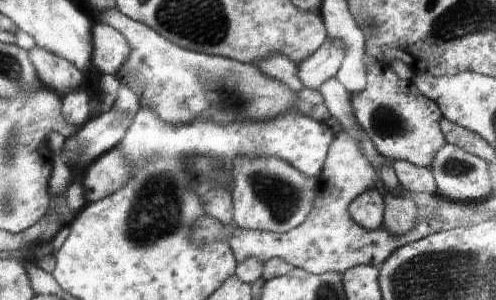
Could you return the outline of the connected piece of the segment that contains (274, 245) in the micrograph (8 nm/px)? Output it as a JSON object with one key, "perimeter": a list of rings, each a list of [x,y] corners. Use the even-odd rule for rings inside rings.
{"perimeter":[[[336,130],[335,139],[328,149],[327,163],[324,164],[324,169],[319,175],[316,199],[308,219],[299,227],[282,234],[235,226],[228,244],[232,245],[238,263],[249,256],[259,257],[264,263],[268,259],[278,257],[310,274],[325,272],[344,274],[352,267],[367,264],[379,268],[397,248],[431,236],[439,229],[443,229],[441,217],[423,217],[416,221],[415,228],[400,236],[387,229],[368,230],[355,223],[348,210],[349,204],[359,194],[377,187],[379,180],[377,169],[361,151],[358,141],[348,133]]]}

